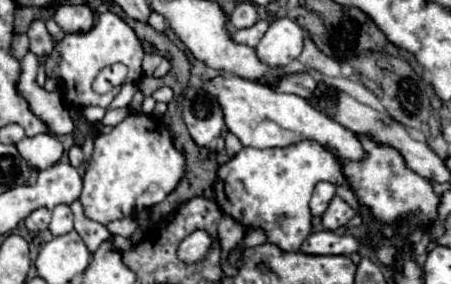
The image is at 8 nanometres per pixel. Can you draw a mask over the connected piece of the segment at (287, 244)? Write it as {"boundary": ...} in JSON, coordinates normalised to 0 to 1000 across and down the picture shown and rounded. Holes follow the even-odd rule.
{"boundary":[[[667,496],[645,518],[627,525],[561,525],[561,518],[539,518],[525,546],[517,546],[499,581],[486,588],[481,602],[481,644],[477,644],[477,701],[490,729],[490,743],[525,778],[534,778],[548,806],[583,806],[596,835],[601,856],[614,870],[627,870],[627,884],[663,884],[667,856],[676,835],[690,820],[690,743],[685,743],[685,701],[707,637],[729,637],[769,658],[769,630],[761,616],[756,581],[743,567],[738,539],[712,518],[698,496]],[[627,764],[627,785],[614,785],[614,771]]]}

